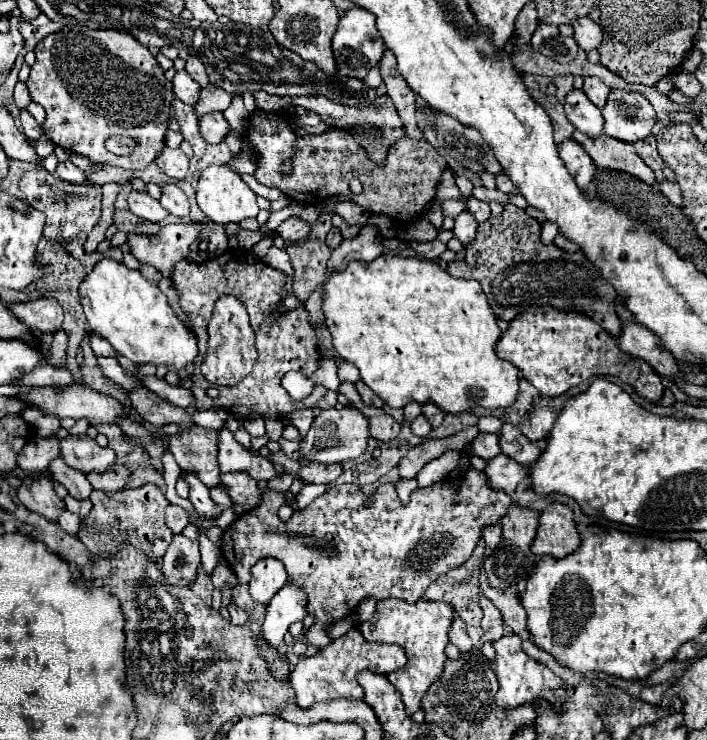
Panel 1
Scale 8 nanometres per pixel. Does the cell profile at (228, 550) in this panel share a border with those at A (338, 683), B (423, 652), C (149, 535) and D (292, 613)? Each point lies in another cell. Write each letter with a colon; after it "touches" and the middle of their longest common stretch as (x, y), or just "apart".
A: touches (326, 645)
B: touches (401, 599)
C: apart
D: touches (303, 591)

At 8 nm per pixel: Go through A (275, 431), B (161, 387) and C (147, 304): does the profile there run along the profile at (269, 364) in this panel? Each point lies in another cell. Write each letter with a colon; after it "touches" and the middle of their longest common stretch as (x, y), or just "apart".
A: touches (272, 416)
B: touches (195, 398)
C: touches (197, 346)

